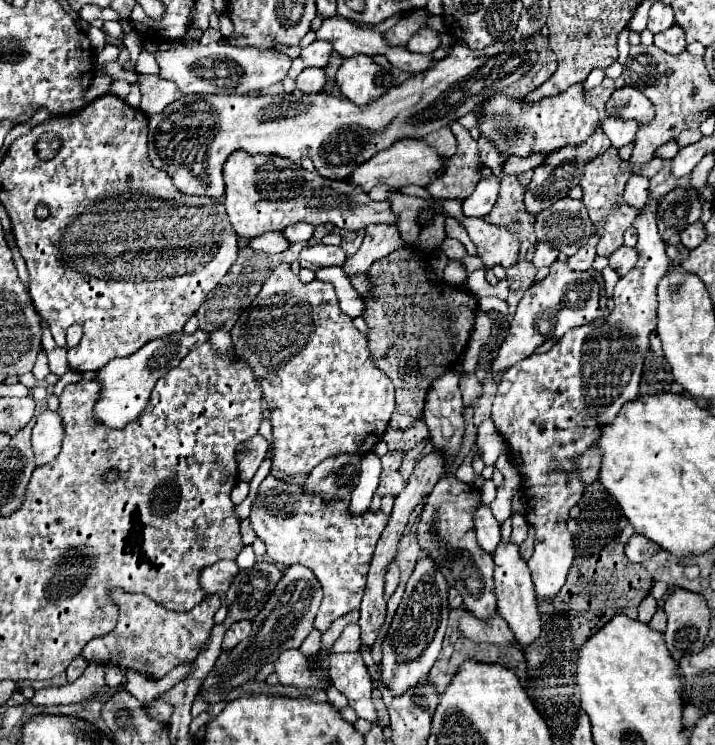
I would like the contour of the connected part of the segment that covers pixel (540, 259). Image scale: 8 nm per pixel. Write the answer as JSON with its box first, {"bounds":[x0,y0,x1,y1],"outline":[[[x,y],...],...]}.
{"bounds":[533,243,559,269],"outline":[[[537,243],[537,251],[535,251],[535,257],[533,257],[533,265],[539,269],[539,267],[549,267],[557,261],[557,255],[559,251],[547,243]]]}

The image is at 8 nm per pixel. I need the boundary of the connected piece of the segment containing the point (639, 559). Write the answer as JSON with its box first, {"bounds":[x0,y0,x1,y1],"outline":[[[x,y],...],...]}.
{"bounds":[625,535,661,563],"outline":[[[633,535],[629,539],[629,543],[625,545],[625,555],[633,561],[633,563],[643,563],[647,561],[649,557],[653,557],[661,547],[651,543],[647,537],[641,537],[641,535]]]}

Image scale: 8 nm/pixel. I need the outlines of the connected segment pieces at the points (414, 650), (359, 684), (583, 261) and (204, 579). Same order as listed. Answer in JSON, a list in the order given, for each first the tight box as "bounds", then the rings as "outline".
[{"bounds":[381,557,449,695],"outline":[[[423,557],[409,581],[403,595],[403,601],[393,617],[391,629],[383,641],[383,675],[381,681],[391,689],[393,695],[401,695],[401,691],[407,691],[419,683],[421,677],[427,675],[427,671],[433,667],[433,663],[439,657],[441,643],[447,631],[447,617],[449,617],[449,603],[447,603],[449,583],[445,581],[439,565],[431,557]]]},{"bounds":[329,653,377,723],"outline":[[[329,653],[329,675],[335,689],[349,699],[357,717],[375,723],[377,711],[371,703],[373,685],[361,653]]]},{"bounds":[567,235,599,271],"outline":[[[593,235],[587,245],[583,245],[573,257],[569,257],[567,265],[569,265],[571,269],[575,269],[575,271],[587,271],[587,269],[593,265],[595,257],[597,257],[597,253],[595,253],[595,243],[597,243],[597,241],[599,241],[599,239],[595,239],[595,235]]]},{"bounds":[199,561,239,593],"outline":[[[219,561],[207,569],[203,569],[203,575],[199,577],[199,583],[203,583],[203,589],[207,593],[225,593],[233,581],[233,577],[239,573],[239,565],[235,561]]]}]

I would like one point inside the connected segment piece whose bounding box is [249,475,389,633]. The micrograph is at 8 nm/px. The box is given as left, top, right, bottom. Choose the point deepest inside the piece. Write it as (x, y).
(297, 528)

